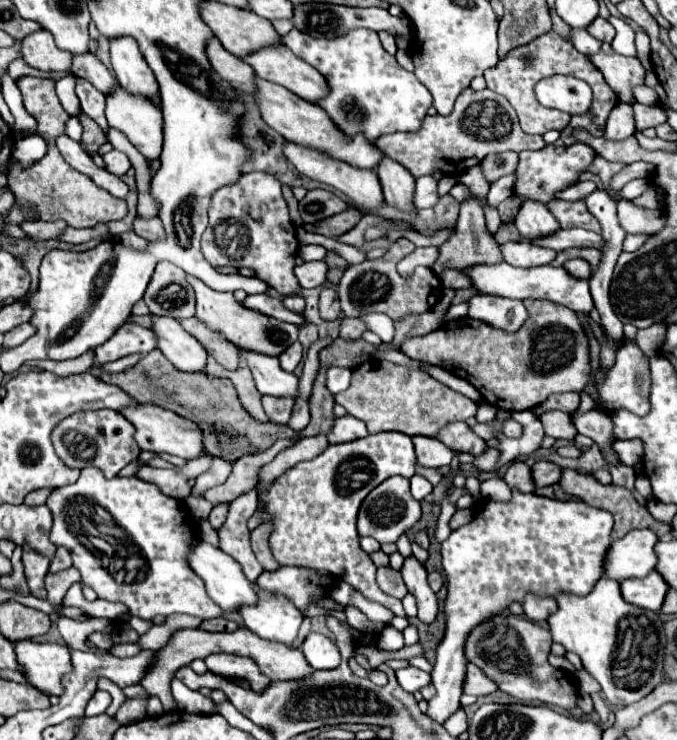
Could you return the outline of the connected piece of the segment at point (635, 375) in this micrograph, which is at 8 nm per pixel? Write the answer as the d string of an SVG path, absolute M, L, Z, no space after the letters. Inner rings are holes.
M623 343L611 373L603 377L603 385L599 387L607 413L621 407L635 415L649 413L649 387L651 379L647 373L647 357L635 343ZM639 373L643 373L643 389L639 389Z

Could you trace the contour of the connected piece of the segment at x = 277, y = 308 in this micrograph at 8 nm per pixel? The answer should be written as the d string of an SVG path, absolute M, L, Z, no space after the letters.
M261 293L261 295L249 295L245 299L245 303L249 309L255 309L259 313L265 313L269 317L275 317L279 321L287 321L287 323L293 323L293 325L303 325L305 323L305 315L303 313L295 313L295 311L289 311L281 299L275 299L271 297L269 293Z

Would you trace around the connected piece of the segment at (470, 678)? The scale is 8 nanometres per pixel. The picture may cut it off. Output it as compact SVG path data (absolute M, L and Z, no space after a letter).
M467 663L467 671L465 671L465 679L463 679L463 693L481 697L481 695L491 695L495 691L497 691L497 685L491 683L491 679L483 677L479 667Z

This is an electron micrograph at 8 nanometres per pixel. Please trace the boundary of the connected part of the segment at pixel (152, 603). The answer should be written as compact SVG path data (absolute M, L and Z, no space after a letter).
M83 467L81 477L73 485L55 489L47 499L47 507L53 513L51 541L71 551L73 567L79 569L83 585L91 585L101 599L119 601L129 607L131 615L141 619L153 619L155 615L187 613L203 619L221 617L221 609L211 601L205 591L205 583L187 565L185 555L193 541L197 525L189 517L183 503L173 497L161 495L155 483L147 483L139 477L113 477L105 479L95 467Z

